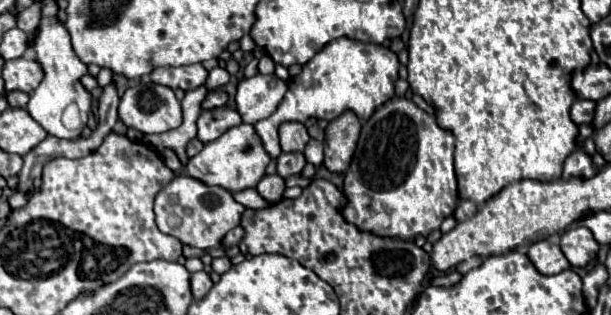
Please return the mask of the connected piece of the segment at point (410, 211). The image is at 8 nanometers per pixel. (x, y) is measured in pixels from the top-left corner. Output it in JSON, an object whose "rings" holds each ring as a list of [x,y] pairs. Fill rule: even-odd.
{"rings":[[[391,98],[363,124],[357,150],[353,154],[351,166],[345,172],[343,194],[347,196],[347,206],[343,216],[347,222],[361,230],[373,232],[377,236],[391,236],[401,240],[413,240],[417,236],[429,236],[441,226],[441,222],[457,206],[457,178],[453,168],[455,136],[441,128],[435,116],[421,110],[413,100]]]}

